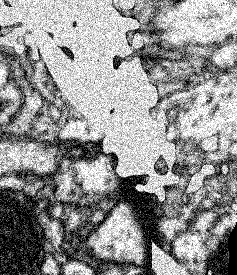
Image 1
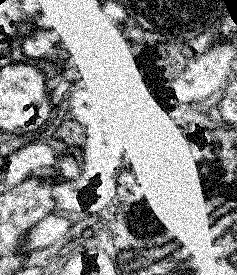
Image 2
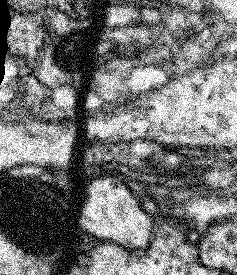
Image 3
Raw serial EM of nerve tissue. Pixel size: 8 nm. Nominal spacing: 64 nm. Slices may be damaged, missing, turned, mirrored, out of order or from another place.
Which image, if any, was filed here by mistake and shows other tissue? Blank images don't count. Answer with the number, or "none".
none

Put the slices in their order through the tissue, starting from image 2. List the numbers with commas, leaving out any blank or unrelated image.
2, 1, 3

